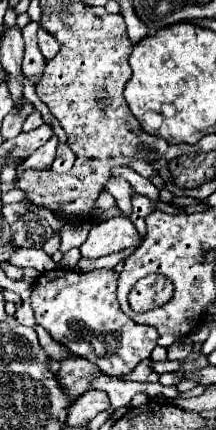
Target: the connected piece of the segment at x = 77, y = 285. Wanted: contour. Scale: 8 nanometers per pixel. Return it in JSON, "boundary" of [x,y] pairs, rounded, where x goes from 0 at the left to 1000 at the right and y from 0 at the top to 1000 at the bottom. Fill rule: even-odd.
{"boundary":[[[259,621],[250,630],[194,635],[157,653],[148,719],[157,719],[167,751],[194,756],[241,779],[250,793],[296,798],[343,826],[426,840],[481,872],[574,877],[574,872],[602,872],[648,840],[694,830],[694,821],[731,793],[731,770],[722,770],[722,760],[648,756],[648,751],[611,747],[593,733],[574,733],[574,723],[556,719],[546,695],[537,695],[537,658],[546,658],[546,635],[528,626],[444,626],[417,635],[352,635],[352,630]]]}

